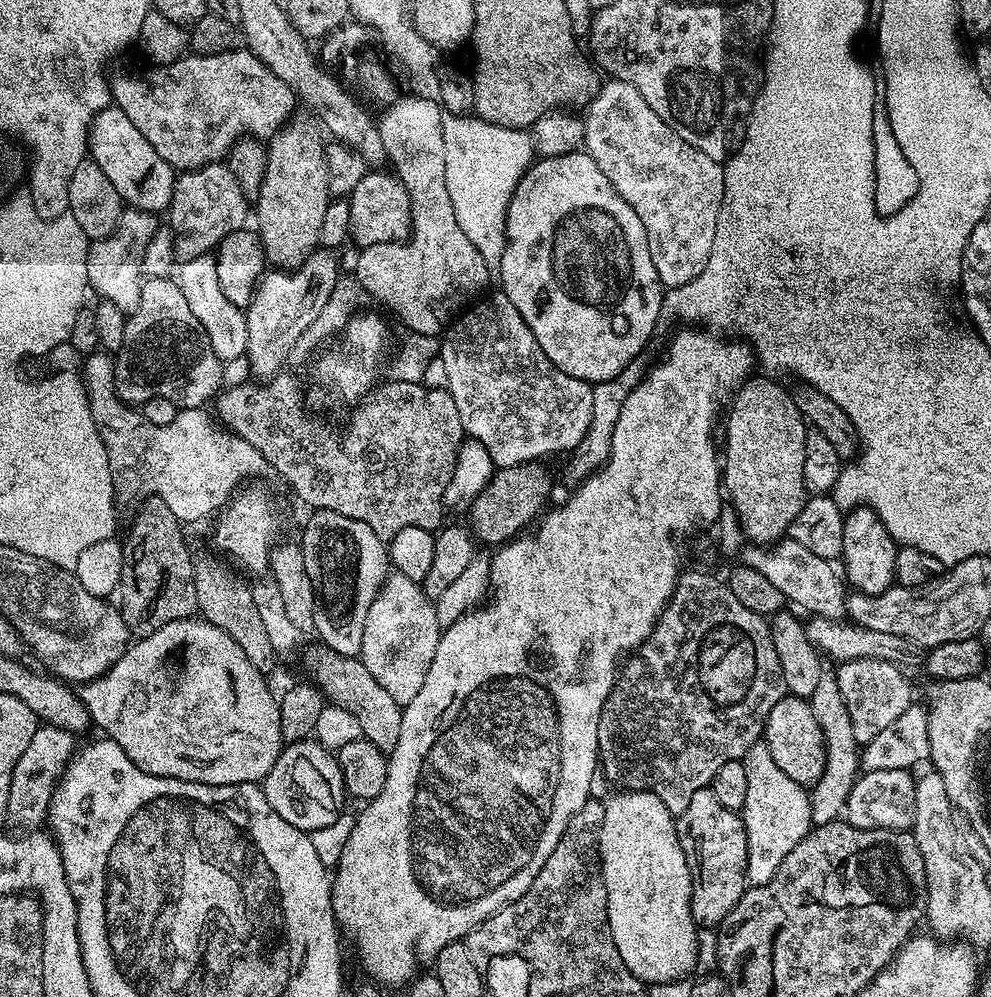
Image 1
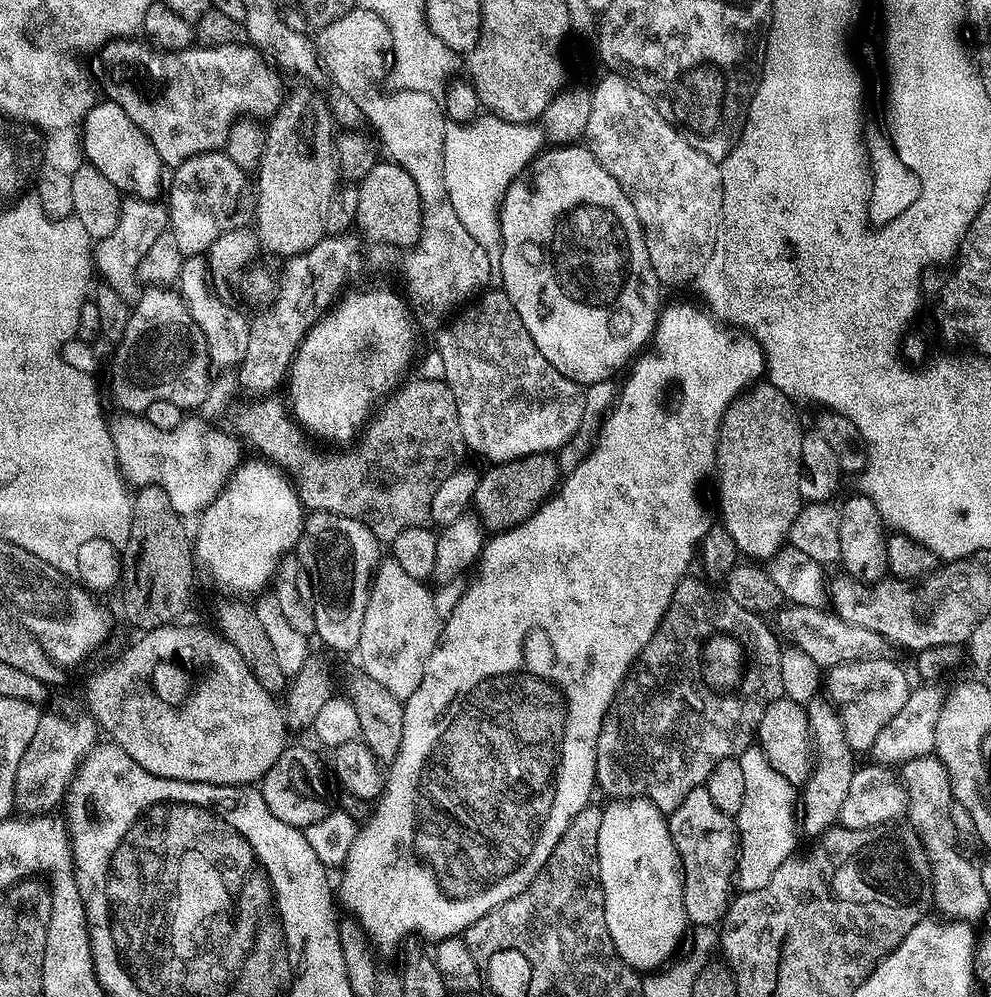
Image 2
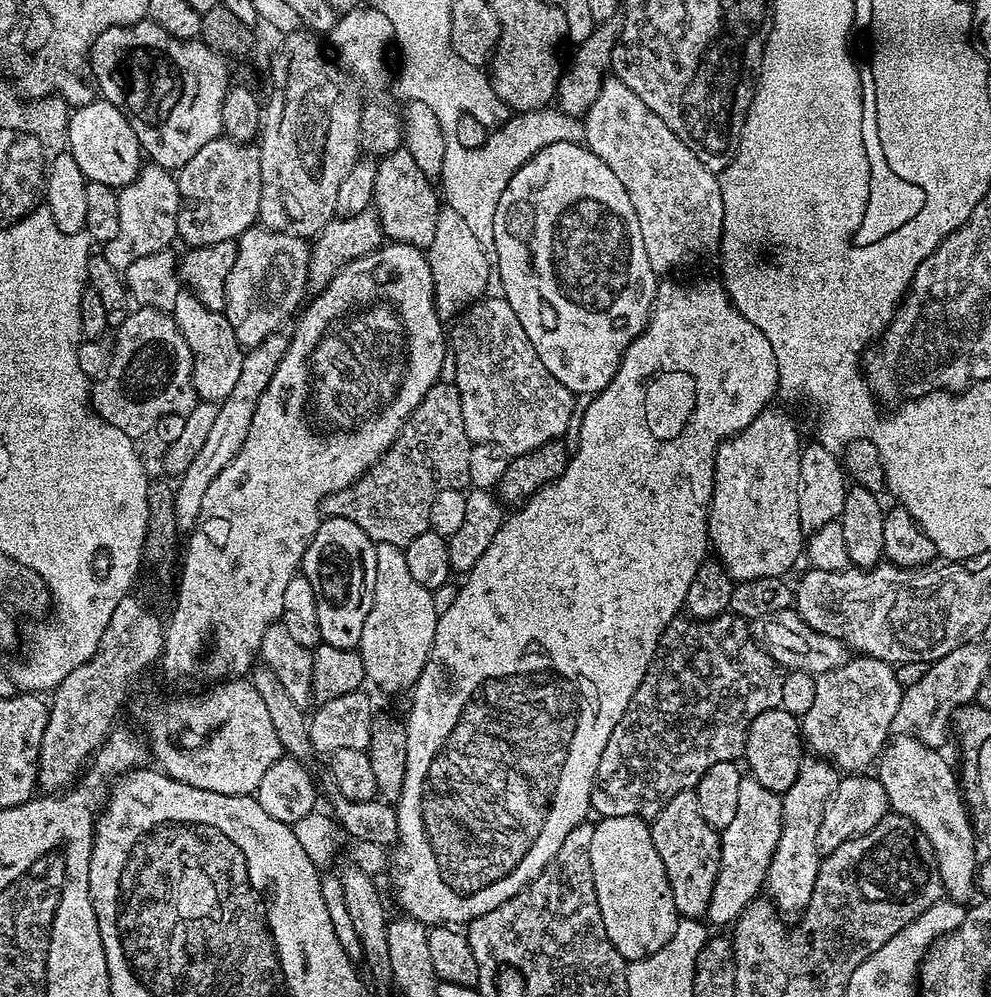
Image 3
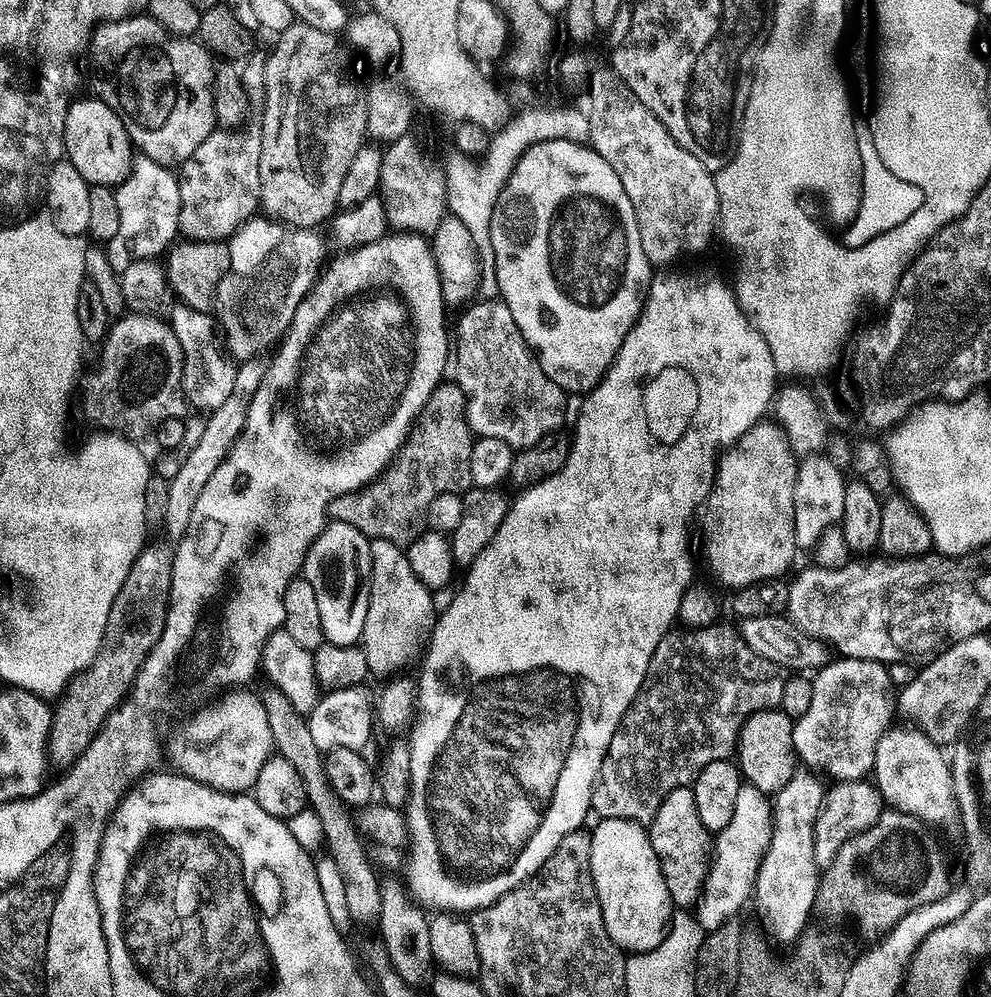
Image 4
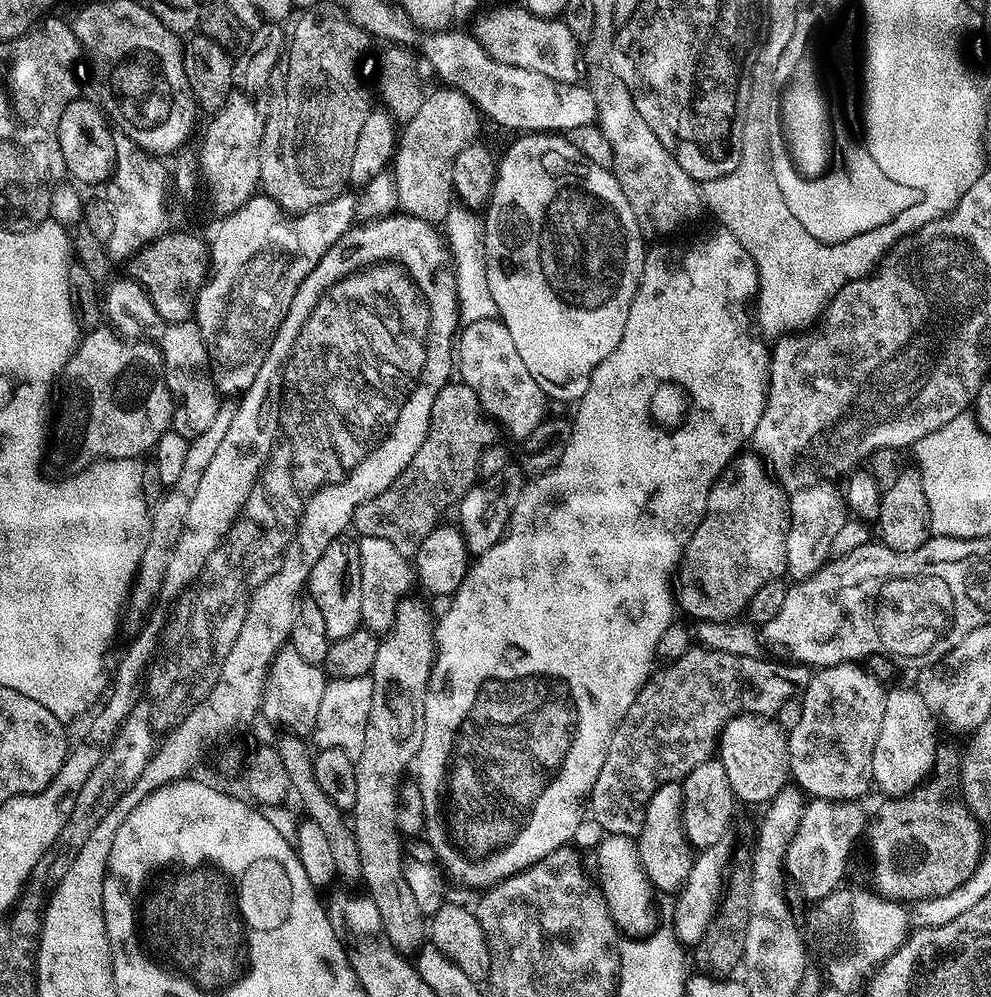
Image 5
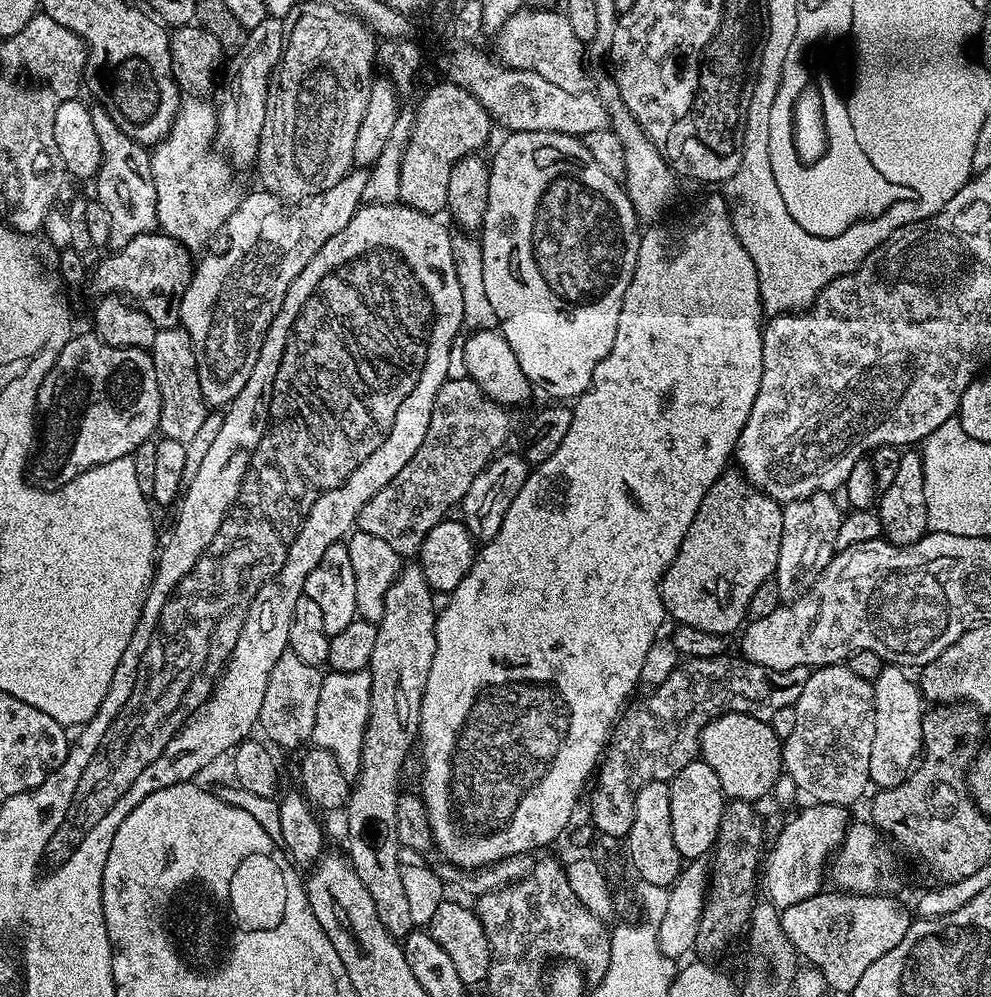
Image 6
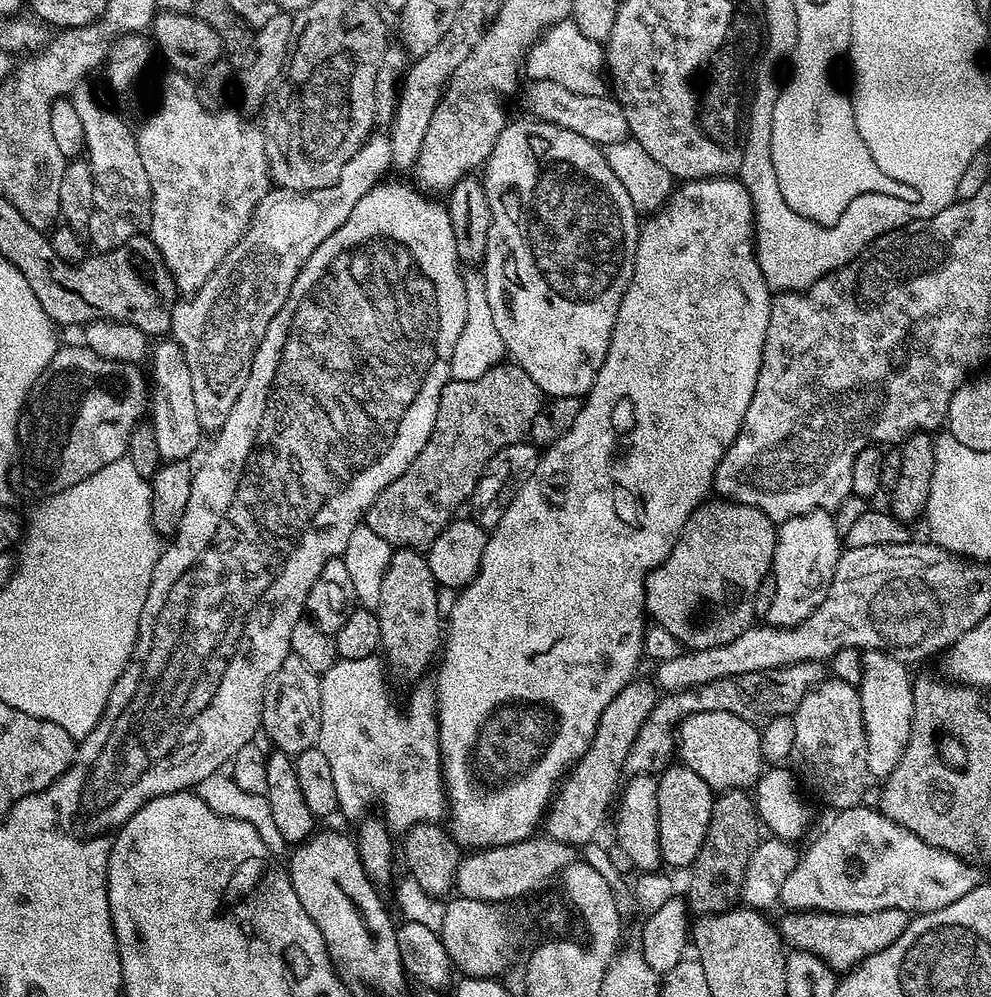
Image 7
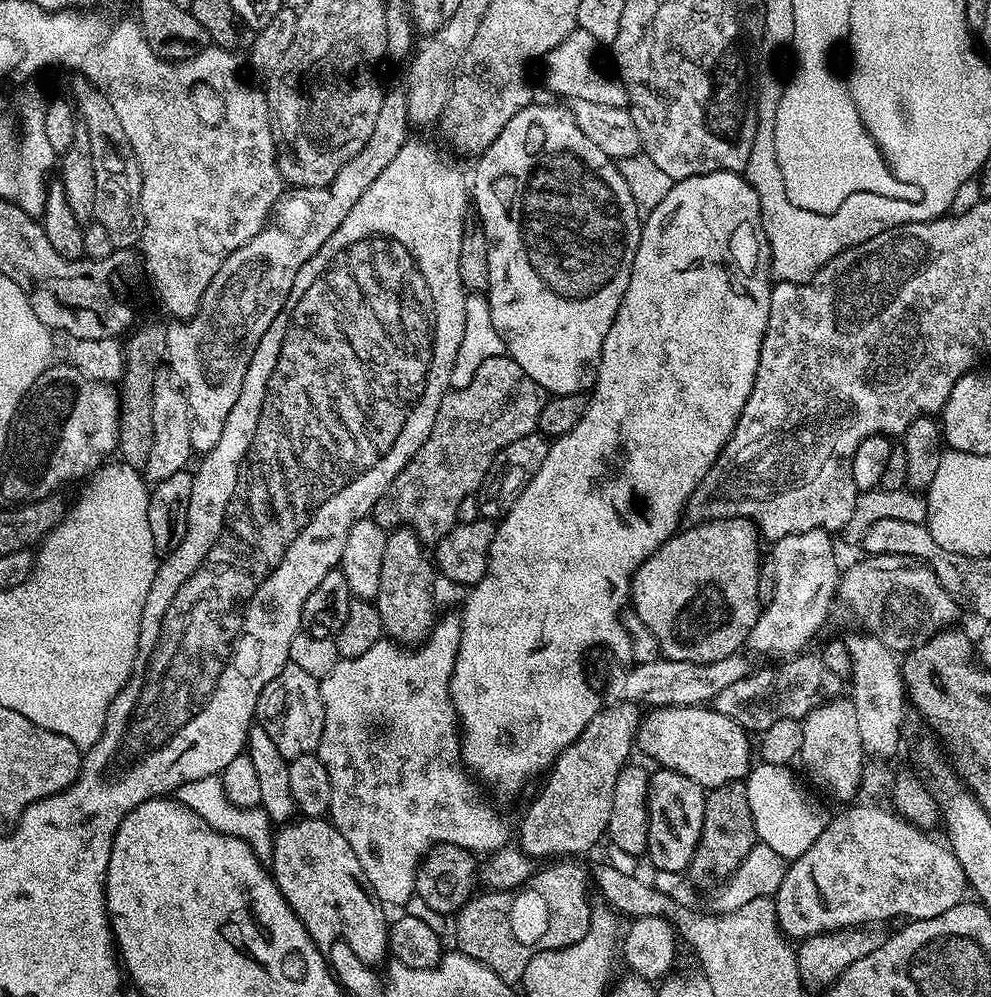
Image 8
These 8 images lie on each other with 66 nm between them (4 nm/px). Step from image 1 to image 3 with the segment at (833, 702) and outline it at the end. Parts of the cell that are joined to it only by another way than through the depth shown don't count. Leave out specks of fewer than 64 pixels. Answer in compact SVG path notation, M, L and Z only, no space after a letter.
M801 763L798 778L794 778L794 786L790 786L782 796L784 825L768 867L766 892L772 903L784 914L803 913L810 902L822 859L818 830L822 826L822 816L828 802L842 779L841 773L831 763L816 763L820 764Z

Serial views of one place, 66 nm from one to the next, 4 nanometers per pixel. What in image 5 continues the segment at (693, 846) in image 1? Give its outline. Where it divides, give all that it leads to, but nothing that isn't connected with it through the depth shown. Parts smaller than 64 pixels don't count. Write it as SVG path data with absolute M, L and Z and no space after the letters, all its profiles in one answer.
M679 783L663 784L644 807L644 825L638 837L640 865L657 893L679 893L692 869L694 849L684 832L684 790Z

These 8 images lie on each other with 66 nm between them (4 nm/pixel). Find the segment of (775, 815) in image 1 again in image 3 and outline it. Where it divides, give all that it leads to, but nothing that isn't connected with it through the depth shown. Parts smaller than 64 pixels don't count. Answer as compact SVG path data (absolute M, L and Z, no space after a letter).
M745 775L738 786L738 811L730 826L720 832L720 873L714 882L712 900L708 903L706 920L709 925L731 925L744 913L747 904L761 895L783 825L781 797L762 786L762 782L752 775Z

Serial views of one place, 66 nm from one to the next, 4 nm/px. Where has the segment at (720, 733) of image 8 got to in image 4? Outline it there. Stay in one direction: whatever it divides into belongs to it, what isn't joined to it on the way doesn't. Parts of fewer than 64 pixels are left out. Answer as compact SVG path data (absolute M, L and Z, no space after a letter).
M773 710L754 713L740 727L734 760L740 769L741 777L759 792L780 792L782 786L786 786L786 782L790 782L790 778L798 770L798 757L792 737L793 723L785 712Z

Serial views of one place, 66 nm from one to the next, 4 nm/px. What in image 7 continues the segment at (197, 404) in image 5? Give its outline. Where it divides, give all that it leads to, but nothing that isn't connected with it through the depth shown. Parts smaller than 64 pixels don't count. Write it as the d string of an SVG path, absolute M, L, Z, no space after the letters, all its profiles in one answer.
M164 338L157 344L160 345L157 348L155 345L150 352L150 427L157 439L161 461L188 460L195 454L202 437L197 411L194 410L194 388L190 386L190 372L186 358L175 340Z

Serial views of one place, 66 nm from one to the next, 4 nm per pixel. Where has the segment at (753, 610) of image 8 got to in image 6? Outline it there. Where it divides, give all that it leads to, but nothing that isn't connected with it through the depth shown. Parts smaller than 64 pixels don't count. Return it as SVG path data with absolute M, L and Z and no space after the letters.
M728 479L716 480L714 486L708 488L706 498L702 498L702 506L698 506L698 514L694 514L694 522L690 522L690 530L686 530L686 538L682 538L678 554L660 580L660 597L665 613L688 628L697 628L700 634L711 634L716 638L734 631L736 627L739 629L745 623L754 590L758 590L762 582L775 577L782 546L784 509L780 501L753 490L747 479Z

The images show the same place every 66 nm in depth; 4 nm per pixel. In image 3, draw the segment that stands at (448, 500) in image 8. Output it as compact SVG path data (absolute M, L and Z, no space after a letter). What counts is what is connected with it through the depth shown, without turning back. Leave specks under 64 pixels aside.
M444 383L433 384L420 405L408 415L395 442L377 464L373 464L348 488L330 494L320 503L321 513L325 517L337 516L346 518L346 522L354 522L354 526L358 526L358 530L365 532L376 544L405 548L411 540L418 538L418 534L429 531L430 506L441 486L459 490L469 487L469 455L474 441L466 434L466 426L462 422L462 404L455 383Z

